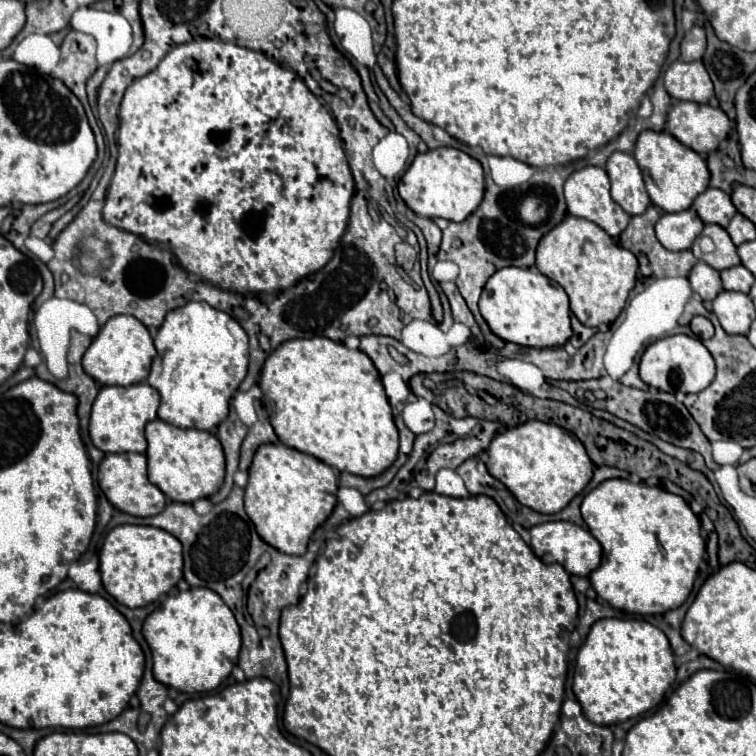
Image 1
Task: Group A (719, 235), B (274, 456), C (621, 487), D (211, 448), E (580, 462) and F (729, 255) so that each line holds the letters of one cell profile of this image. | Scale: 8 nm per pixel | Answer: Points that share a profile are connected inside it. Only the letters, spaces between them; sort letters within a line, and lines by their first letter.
A F
B
C
D
E

